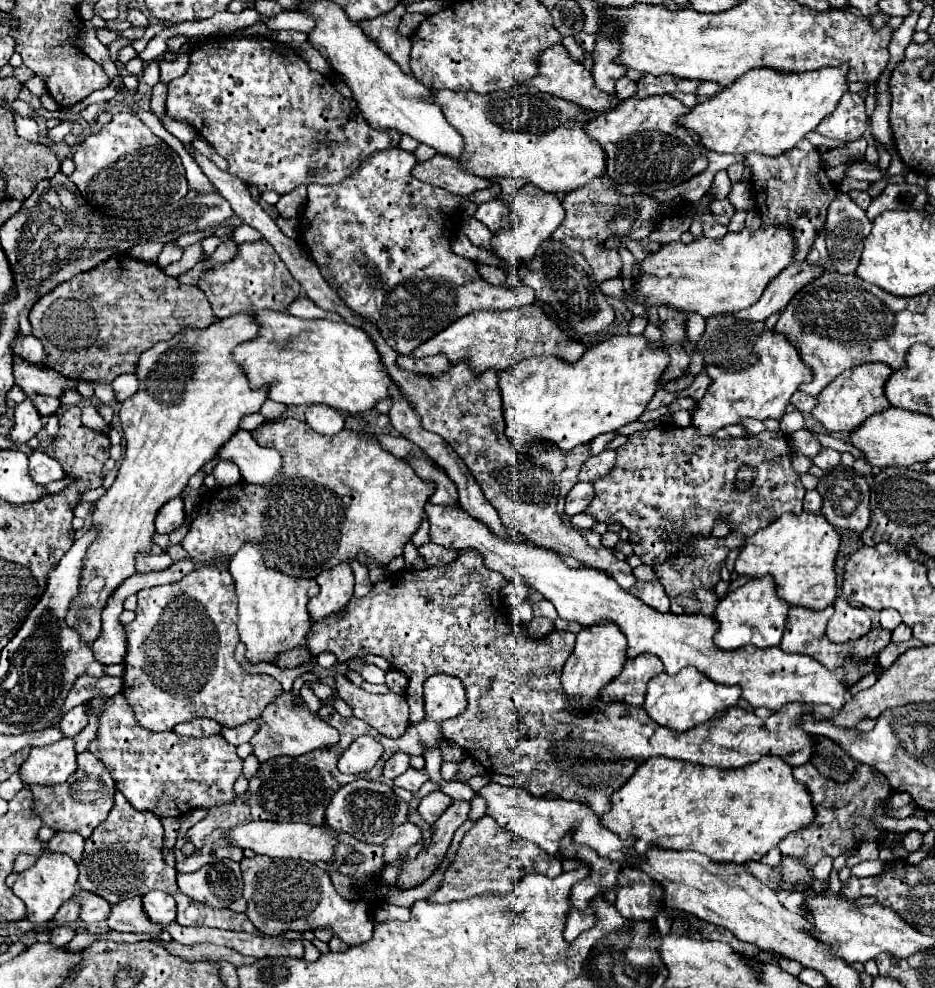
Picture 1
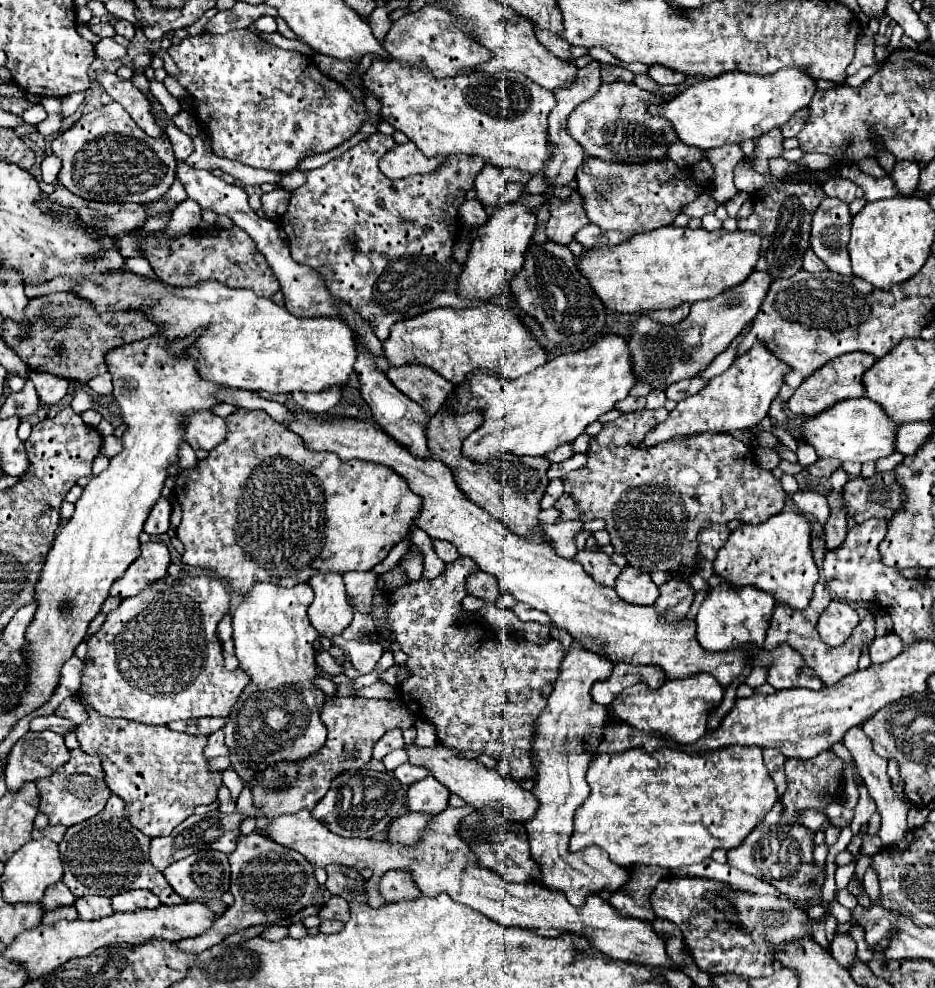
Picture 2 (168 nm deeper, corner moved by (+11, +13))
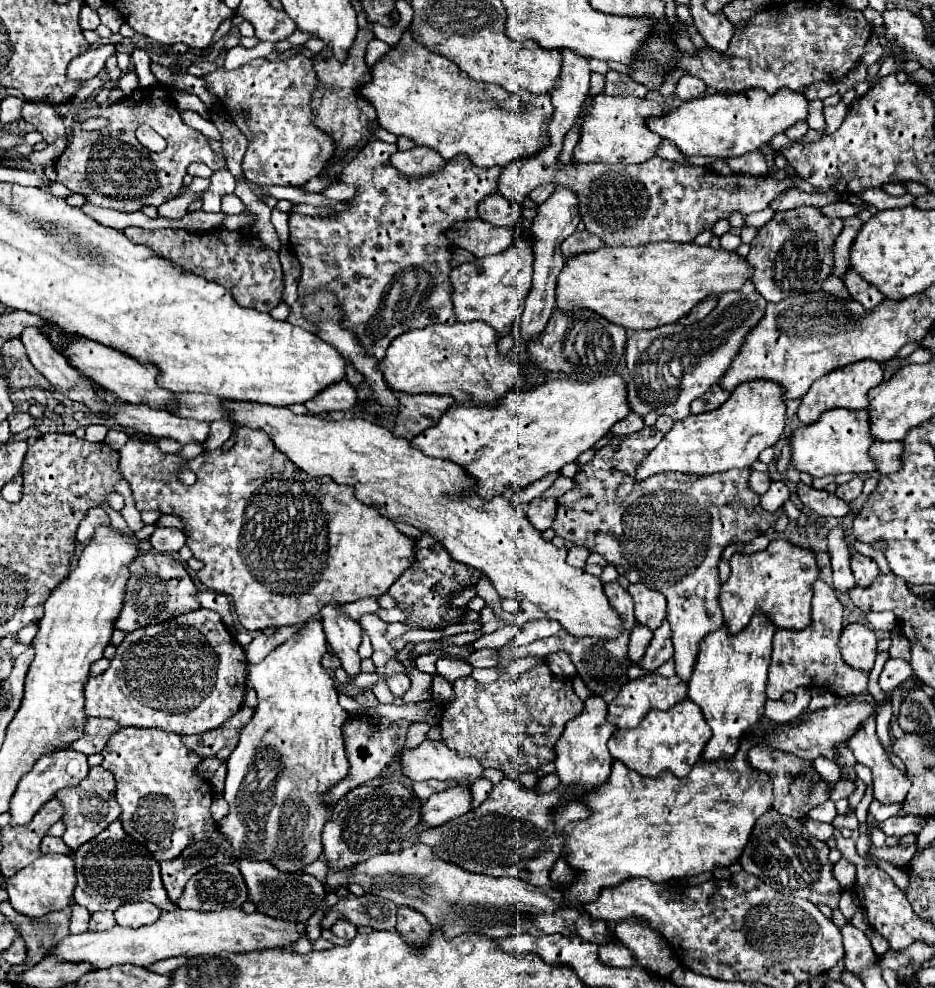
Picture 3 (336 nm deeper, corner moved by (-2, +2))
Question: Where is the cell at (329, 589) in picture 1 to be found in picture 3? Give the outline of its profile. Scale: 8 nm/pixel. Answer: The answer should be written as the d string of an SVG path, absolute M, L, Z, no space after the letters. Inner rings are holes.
M326 606L320 612L324 618L324 634L332 652L340 658L348 676L360 674L358 646L362 640L362 626L342 614L342 606Z

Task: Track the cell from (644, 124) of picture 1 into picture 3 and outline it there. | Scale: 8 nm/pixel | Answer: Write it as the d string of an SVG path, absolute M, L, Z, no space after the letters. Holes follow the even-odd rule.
M600 94L590 102L580 126L580 140L574 148L572 162L602 162L602 164L638 164L656 156L660 144L658 134L650 132L646 118L661 116L663 109L648 98L624 98Z

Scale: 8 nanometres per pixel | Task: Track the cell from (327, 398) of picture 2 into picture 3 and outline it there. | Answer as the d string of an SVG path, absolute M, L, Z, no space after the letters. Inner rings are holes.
M348 380L334 382L326 386L316 398L304 402L310 414L324 414L324 412L334 412L334 410L348 410L356 402L356 390L354 386L348 384Z

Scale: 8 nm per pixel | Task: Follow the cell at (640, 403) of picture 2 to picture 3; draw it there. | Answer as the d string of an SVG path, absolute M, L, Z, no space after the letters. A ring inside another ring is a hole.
M628 414L622 422L618 422L612 430L610 430L610 436L624 436L624 434L632 434L632 432L638 432L644 428L644 422L642 418L634 416L634 414Z

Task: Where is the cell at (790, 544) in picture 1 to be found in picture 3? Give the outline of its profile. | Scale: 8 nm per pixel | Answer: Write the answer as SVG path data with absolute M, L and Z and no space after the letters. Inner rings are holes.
M772 540L762 552L734 554L730 558L730 578L722 584L718 598L728 632L738 634L756 612L762 612L776 628L804 630L810 624L810 598L816 578L814 554L792 546L788 540Z

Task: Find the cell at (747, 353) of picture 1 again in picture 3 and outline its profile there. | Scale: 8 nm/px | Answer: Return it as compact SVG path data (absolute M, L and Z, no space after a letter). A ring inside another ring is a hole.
M766 380L744 382L720 408L698 416L690 414L688 418L678 420L662 442L640 462L634 478L646 480L648 476L660 472L708 476L730 468L750 468L764 448L770 448L780 440L784 426L786 406L782 386L774 386L774 382Z

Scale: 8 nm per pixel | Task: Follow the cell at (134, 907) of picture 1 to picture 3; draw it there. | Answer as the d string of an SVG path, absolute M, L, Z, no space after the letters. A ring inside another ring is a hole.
M98 912L98 914L92 914L88 930L102 932L102 930L110 930L114 926L116 926L116 922L114 922L114 914L112 912Z

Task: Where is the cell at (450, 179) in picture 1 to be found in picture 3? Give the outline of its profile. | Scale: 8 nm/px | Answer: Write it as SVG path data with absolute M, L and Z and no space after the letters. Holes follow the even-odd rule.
M414 146L406 152L398 150L396 154L392 154L390 162L406 176L424 176L444 166L442 156L428 146Z

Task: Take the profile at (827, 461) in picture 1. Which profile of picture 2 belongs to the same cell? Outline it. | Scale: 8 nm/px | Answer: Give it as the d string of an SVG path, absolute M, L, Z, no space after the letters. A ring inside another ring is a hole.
M817 459L817 463L813 463L811 467L809 467L809 473L813 475L813 477L827 477L827 475L831 475L837 467L839 467L841 463L837 461L837 459Z

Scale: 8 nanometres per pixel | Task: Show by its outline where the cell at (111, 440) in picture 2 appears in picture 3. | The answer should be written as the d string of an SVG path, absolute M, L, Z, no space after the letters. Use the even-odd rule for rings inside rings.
M238 428L238 442L230 448L230 450L210 450L210 452L202 452L192 460L184 460L180 454L166 454L156 446L156 438L148 436L146 440L138 438L138 436L130 436L130 440L124 444L124 448L120 450L120 470L124 474L124 478L130 484L130 490L134 494L134 502L136 508L140 512L144 510L158 510L162 514L172 514L178 516L184 522L184 532L188 536L188 548L192 550L194 558L204 562L204 568L198 572L200 582L210 588L212 592L220 592L226 594L236 610L236 616L240 620L240 624L254 632L254 630L264 630L268 626L294 626L300 622L310 620L312 616L316 616L324 606L328 604L348 604L348 602L356 602L368 596L382 596L388 592L388 588L402 576L402 572L414 562L414 540L404 536L402 532L396 530L394 522L388 520L386 516L378 514L376 508L370 508L362 502L358 502L354 498L354 490L350 490L350 486L338 486L336 482L332 482L330 478L308 478L302 470L298 470L298 466L294 466L282 452L278 452L274 448L274 444L270 442L270 438L266 438L266 434L262 434L260 430L250 430L250 428ZM178 468L190 468L196 472L196 482L192 486L184 486L178 476L176 470Z

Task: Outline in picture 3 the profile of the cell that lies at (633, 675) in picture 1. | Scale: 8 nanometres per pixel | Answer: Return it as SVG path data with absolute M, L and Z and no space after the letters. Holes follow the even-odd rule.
M644 674L640 678L628 680L626 686L620 690L620 694L610 702L608 706L608 722L616 724L618 728L636 728L640 720L650 710L670 710L678 702L682 702L688 696L686 684L678 676L660 676L660 674Z

